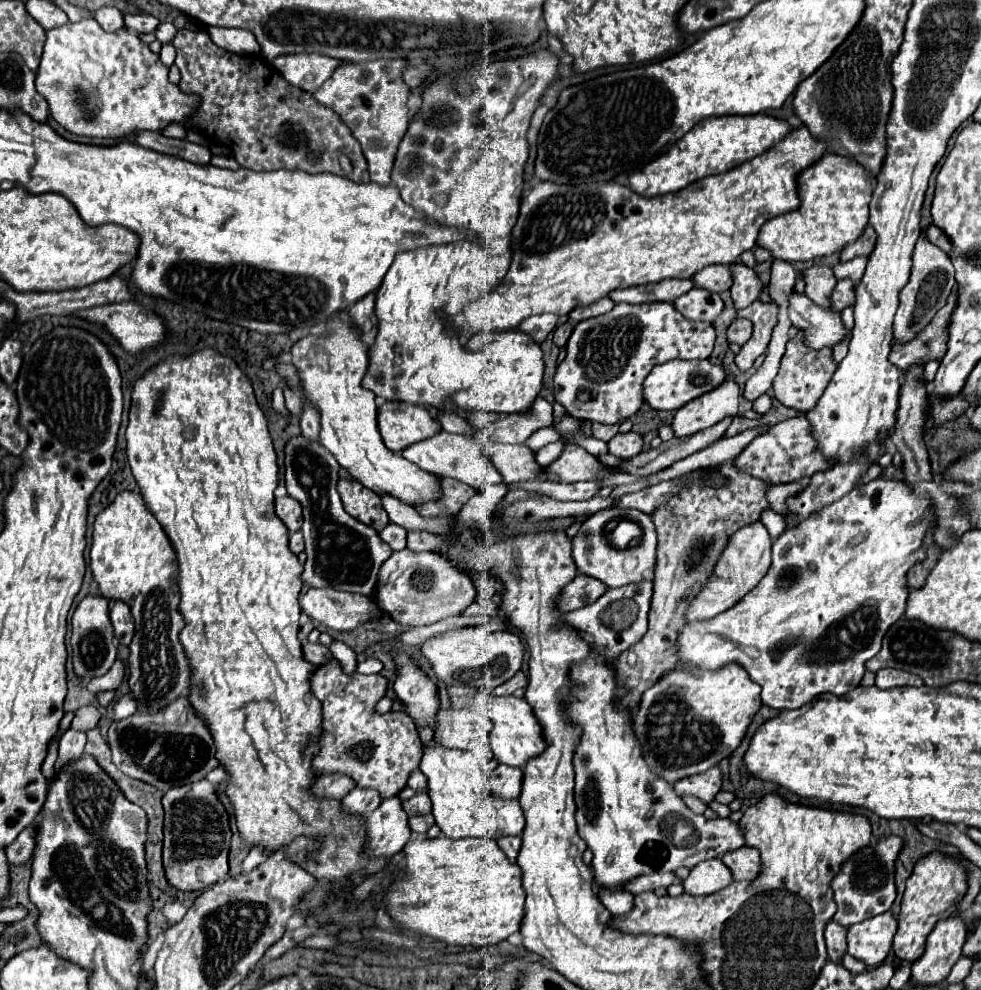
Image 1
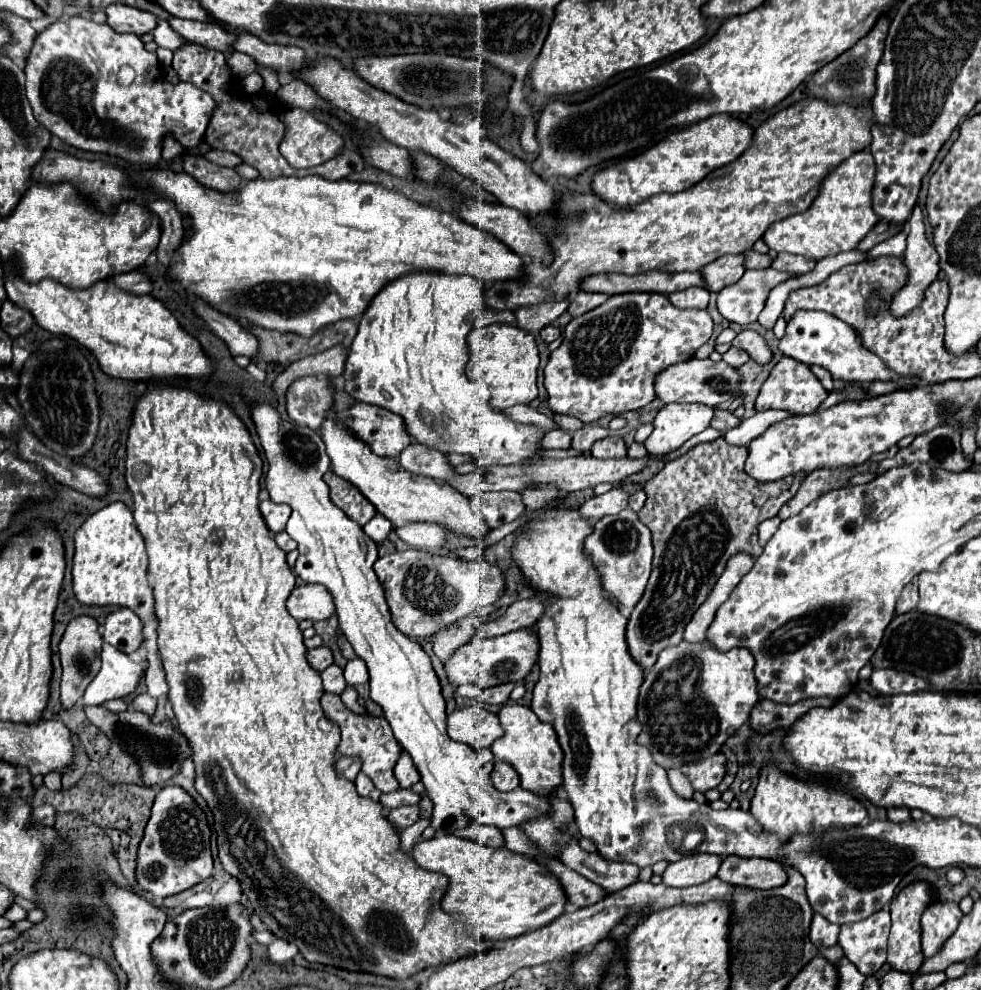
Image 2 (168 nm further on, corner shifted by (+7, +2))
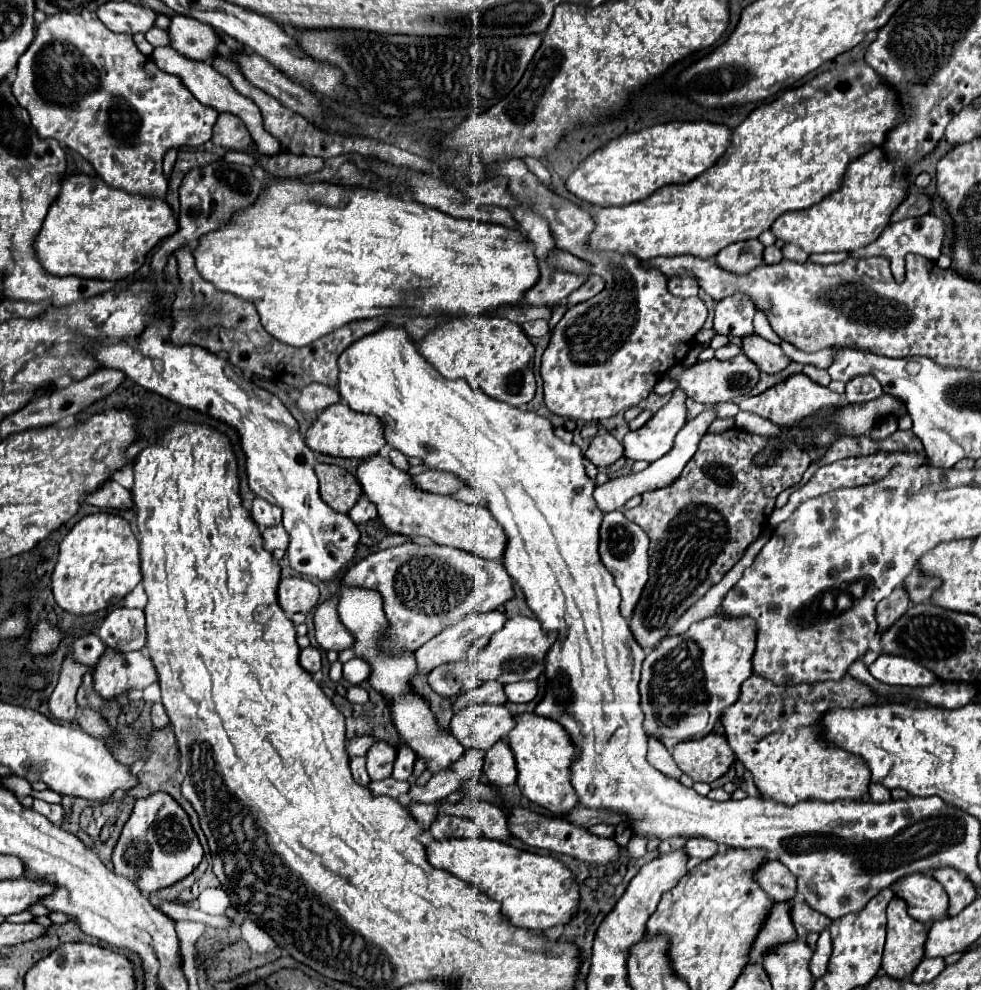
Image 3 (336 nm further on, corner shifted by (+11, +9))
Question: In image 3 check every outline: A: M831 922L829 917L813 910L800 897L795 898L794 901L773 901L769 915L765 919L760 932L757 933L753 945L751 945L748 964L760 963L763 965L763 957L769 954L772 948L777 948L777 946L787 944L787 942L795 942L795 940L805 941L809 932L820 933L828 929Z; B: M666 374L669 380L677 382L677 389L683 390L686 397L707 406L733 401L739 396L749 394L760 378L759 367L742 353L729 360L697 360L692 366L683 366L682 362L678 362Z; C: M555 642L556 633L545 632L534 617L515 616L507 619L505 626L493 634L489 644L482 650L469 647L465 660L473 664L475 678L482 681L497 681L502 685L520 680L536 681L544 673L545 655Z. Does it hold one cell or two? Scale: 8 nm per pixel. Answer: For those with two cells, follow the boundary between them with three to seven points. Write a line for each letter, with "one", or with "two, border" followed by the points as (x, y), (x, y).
A: two, border (792, 901), (789, 916), (792, 919), (792, 926), (798, 939)
B: one
C: one

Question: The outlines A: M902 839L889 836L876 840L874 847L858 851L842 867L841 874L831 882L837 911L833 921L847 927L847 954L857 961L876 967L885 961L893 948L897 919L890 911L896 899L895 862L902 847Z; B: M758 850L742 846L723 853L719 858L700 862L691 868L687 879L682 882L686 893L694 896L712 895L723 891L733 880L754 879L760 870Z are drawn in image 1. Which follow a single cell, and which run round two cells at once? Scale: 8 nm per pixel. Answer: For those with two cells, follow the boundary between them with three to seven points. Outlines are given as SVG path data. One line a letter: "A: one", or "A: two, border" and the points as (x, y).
A: two, border (889, 910), (869, 916), (847, 928)
B: two, border (720, 858), (729, 869), (733, 879)

